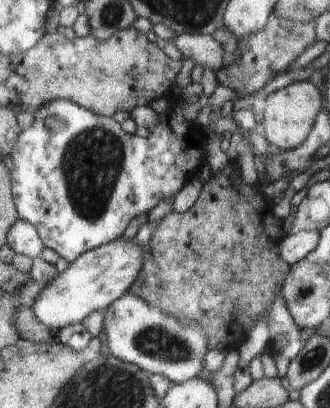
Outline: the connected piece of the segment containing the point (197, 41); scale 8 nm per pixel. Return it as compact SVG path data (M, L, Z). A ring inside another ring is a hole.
M177 34L172 38L175 47L183 58L191 59L201 67L209 68L215 73L223 65L223 47L214 38L195 34Z

